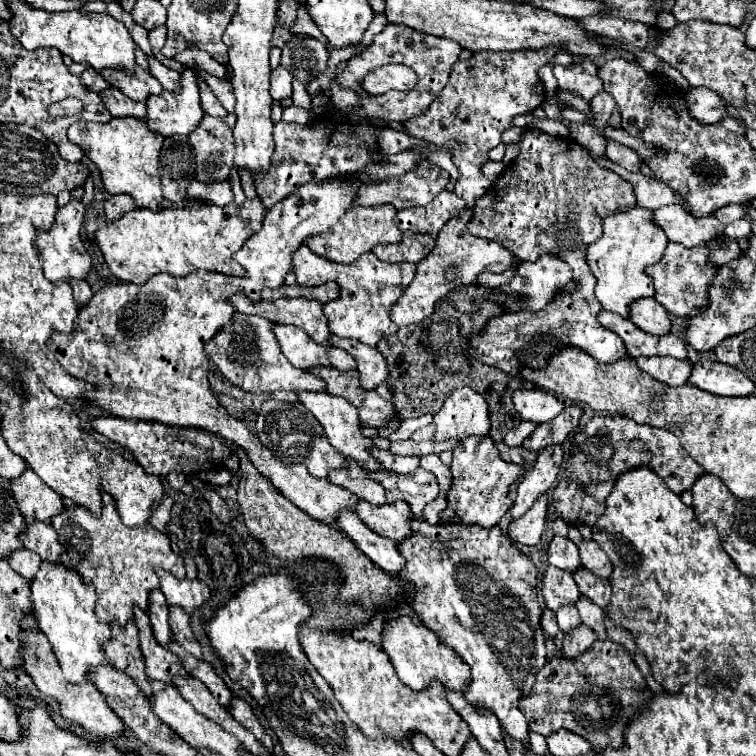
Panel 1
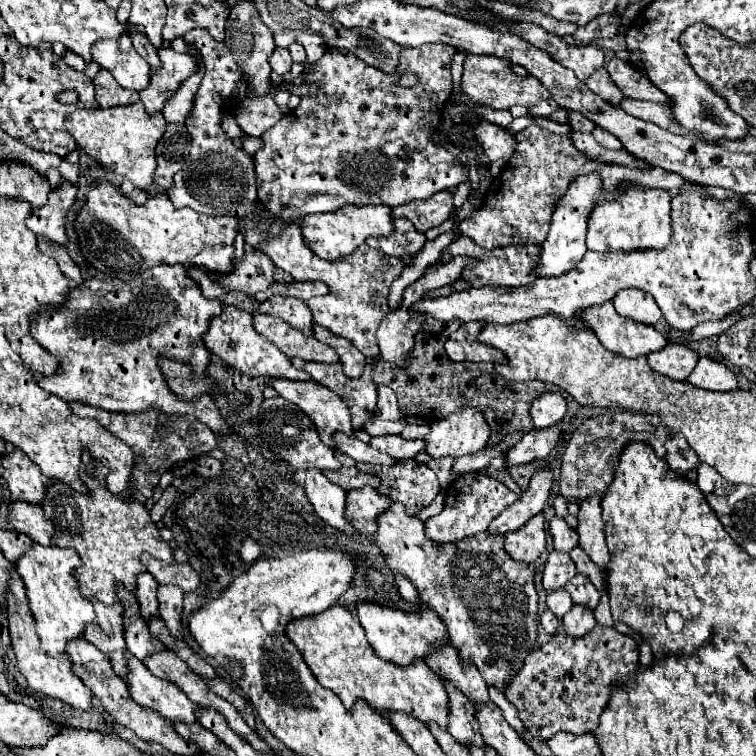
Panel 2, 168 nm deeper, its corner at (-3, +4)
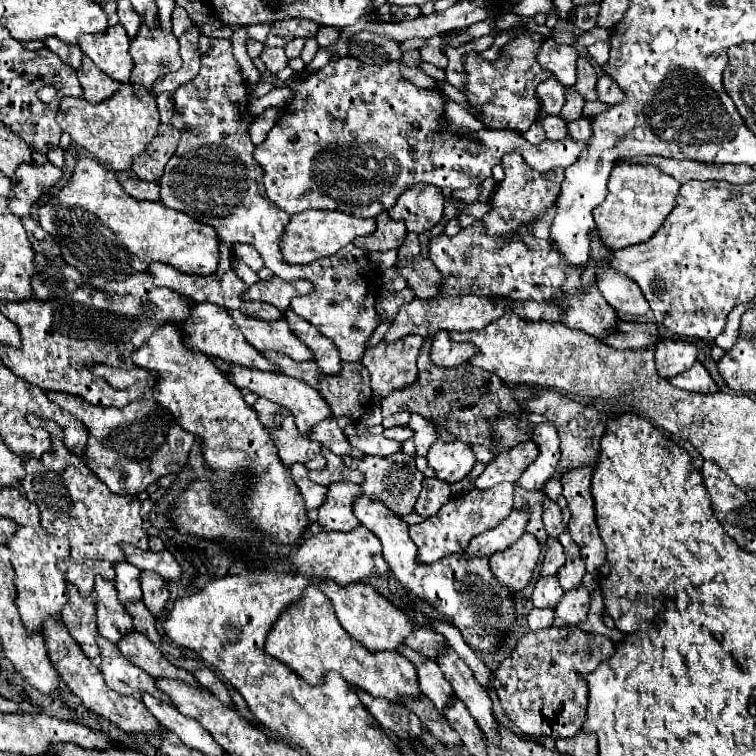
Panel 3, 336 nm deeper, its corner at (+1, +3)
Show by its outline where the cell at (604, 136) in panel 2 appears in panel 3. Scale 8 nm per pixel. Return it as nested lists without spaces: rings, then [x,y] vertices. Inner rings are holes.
[[[583,117],[579,121],[571,121],[567,123],[567,131],[569,131],[569,137],[577,141],[587,141],[591,137],[591,121]]]

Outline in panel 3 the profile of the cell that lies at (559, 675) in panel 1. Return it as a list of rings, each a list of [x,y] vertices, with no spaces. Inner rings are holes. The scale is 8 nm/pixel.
[[[549,627],[541,631],[525,633],[513,647],[511,655],[499,665],[493,675],[493,687],[499,695],[503,711],[515,723],[515,727],[525,735],[551,735],[551,737],[571,737],[581,731],[581,723],[585,719],[587,709],[587,683],[583,681],[583,673],[579,671],[577,655],[583,653],[587,661],[605,661],[613,653],[613,641],[603,635],[583,633],[579,627]]]

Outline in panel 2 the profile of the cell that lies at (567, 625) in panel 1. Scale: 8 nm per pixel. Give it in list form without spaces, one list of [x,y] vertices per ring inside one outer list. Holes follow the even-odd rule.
[[[555,590],[547,592],[547,606],[557,618],[563,618],[573,608],[573,600],[567,596],[567,590]]]

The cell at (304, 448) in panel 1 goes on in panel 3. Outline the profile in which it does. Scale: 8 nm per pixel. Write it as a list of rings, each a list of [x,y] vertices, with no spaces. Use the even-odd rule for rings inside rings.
[[[257,399],[253,409],[257,411],[259,421],[273,437],[279,449],[279,459],[285,467],[293,463],[303,463],[309,471],[319,471],[325,467],[321,445],[317,441],[311,441],[309,437],[303,437],[297,431],[289,409],[283,409],[281,405],[275,405],[267,399]]]

